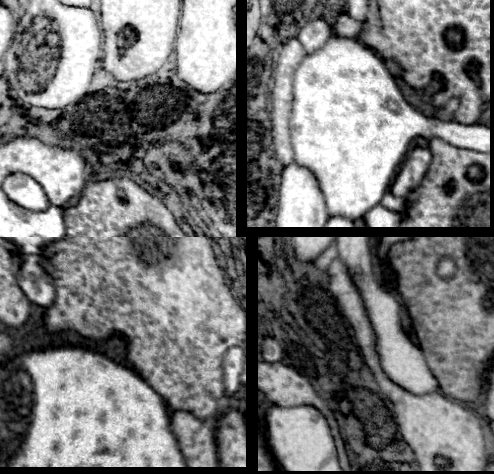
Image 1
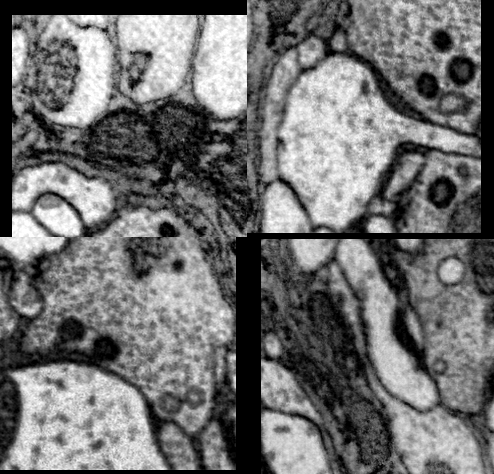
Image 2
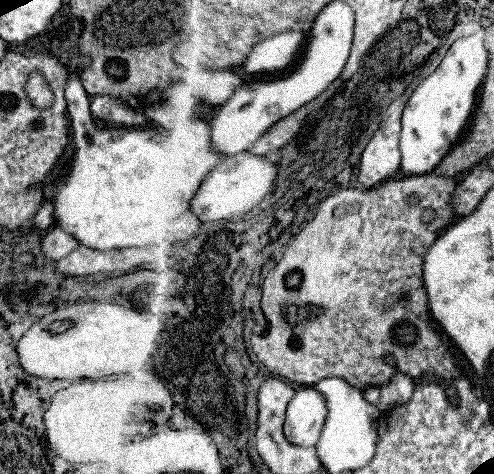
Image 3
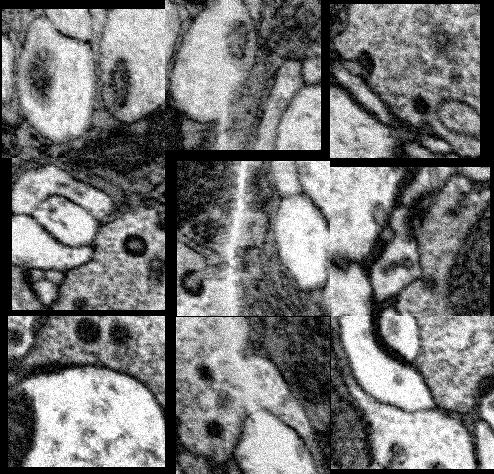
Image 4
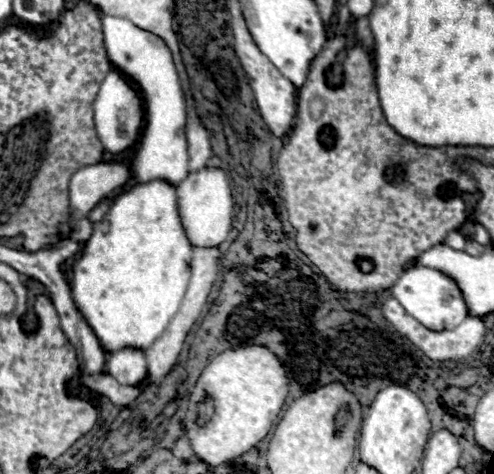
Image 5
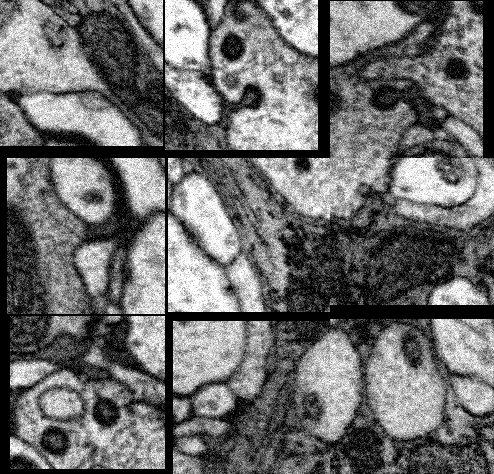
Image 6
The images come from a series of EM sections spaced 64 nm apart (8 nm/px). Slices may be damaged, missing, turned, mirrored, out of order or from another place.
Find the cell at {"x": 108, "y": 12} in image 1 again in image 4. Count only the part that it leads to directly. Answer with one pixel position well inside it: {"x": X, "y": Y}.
{"x": 145, "y": 52}

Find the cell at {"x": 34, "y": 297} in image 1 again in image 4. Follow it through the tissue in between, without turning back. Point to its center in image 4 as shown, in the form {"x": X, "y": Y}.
{"x": 47, "y": 292}

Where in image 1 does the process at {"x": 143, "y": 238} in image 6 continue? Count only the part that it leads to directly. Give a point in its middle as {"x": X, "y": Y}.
{"x": 352, "y": 127}

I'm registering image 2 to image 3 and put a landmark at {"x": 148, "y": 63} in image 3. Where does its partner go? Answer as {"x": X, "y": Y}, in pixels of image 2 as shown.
{"x": 431, "y": 226}

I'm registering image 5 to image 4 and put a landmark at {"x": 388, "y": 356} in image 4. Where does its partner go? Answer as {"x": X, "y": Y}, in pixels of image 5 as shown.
{"x": 134, "y": 83}

